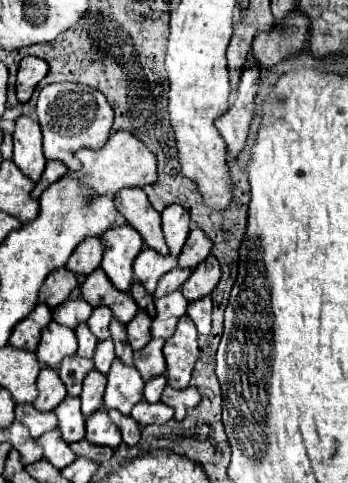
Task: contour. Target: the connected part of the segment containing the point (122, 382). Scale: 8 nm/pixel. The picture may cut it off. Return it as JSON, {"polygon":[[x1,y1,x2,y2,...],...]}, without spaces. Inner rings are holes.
{"polygon":[[115,359,111,371,107,375,107,391,105,391,105,407,117,409,123,415,129,415,133,405,143,401,143,385,139,371,135,367,127,367]]}

